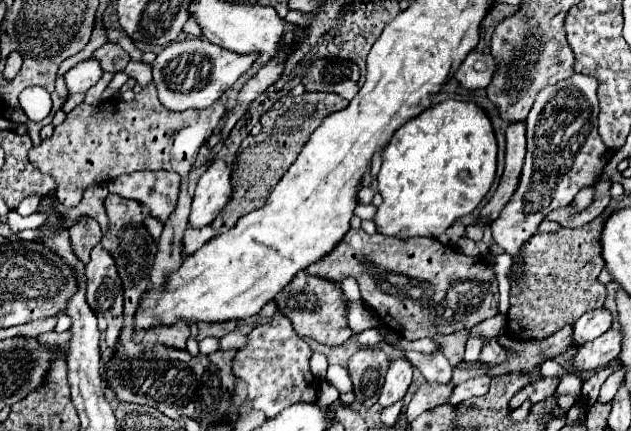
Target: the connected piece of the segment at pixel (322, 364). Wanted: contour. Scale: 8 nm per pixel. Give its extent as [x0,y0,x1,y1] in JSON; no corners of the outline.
[311,353,327,379]

